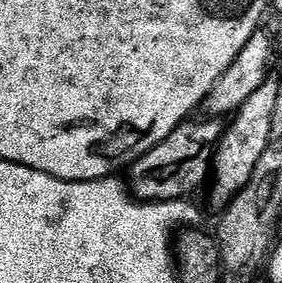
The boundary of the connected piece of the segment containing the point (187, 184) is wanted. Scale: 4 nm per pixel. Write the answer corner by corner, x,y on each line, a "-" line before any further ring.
217,118
197,119
190,119
171,130
159,146
147,150
147,154
143,154
128,169
127,187
136,199
142,202
179,200
188,197
188,192
199,187
204,176
206,179
210,175
217,143
225,133
226,125

